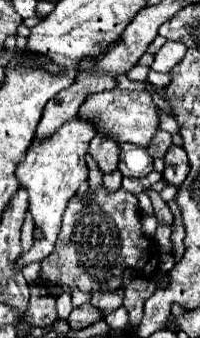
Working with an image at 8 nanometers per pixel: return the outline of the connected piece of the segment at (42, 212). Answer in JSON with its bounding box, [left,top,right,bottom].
[17,115,97,269]

